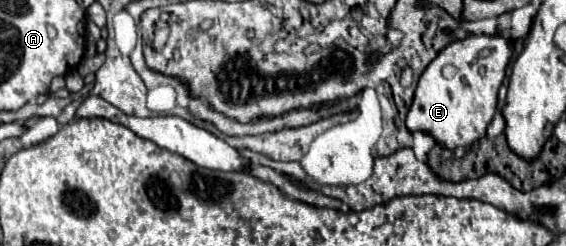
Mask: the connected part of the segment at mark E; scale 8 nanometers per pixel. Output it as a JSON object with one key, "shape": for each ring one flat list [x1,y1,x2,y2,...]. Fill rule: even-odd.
{"shape":[[467,35,447,45,423,71,413,105,407,113,407,129,427,131,437,143,457,149,467,147,485,135,497,111,497,91,505,79,505,69,513,53,511,39,501,35],[449,65,453,69,449,69]]}

